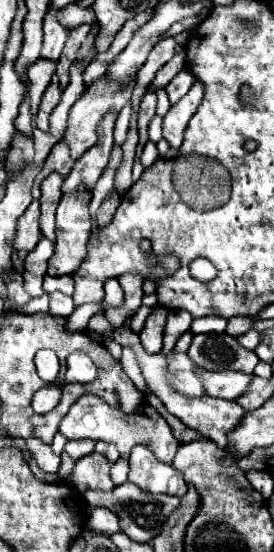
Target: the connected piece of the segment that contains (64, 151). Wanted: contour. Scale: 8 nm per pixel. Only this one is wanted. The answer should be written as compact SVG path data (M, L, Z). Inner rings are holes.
M60 139L60 143L56 143L56 147L52 147L52 151L50 151L50 155L48 155L42 171L38 173L38 177L36 177L34 185L32 185L32 197L34 197L34 199L40 199L40 183L42 183L52 171L58 171L60 175L66 177L68 171L72 169L72 165L74 165L74 159L70 157L70 147L68 147L68 143L66 143L64 139Z

